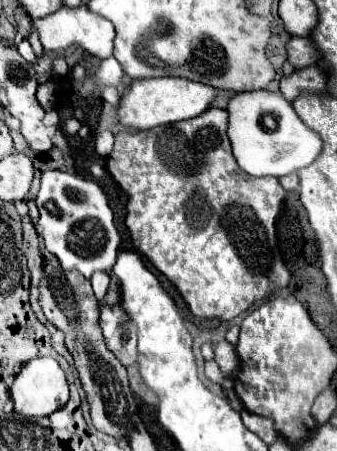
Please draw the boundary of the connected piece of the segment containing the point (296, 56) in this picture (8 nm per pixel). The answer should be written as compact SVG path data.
M292 37L288 41L286 49L288 49L288 61L296 69L314 65L320 59L320 53L318 53L318 49L316 49L316 45L312 43L310 37Z

